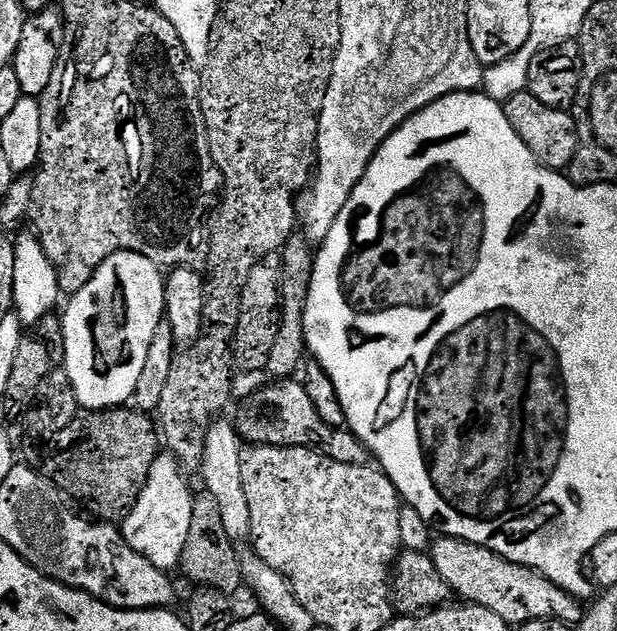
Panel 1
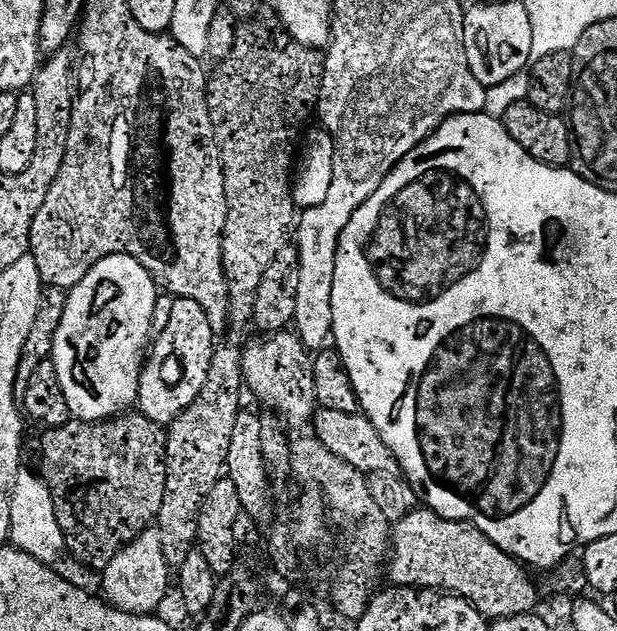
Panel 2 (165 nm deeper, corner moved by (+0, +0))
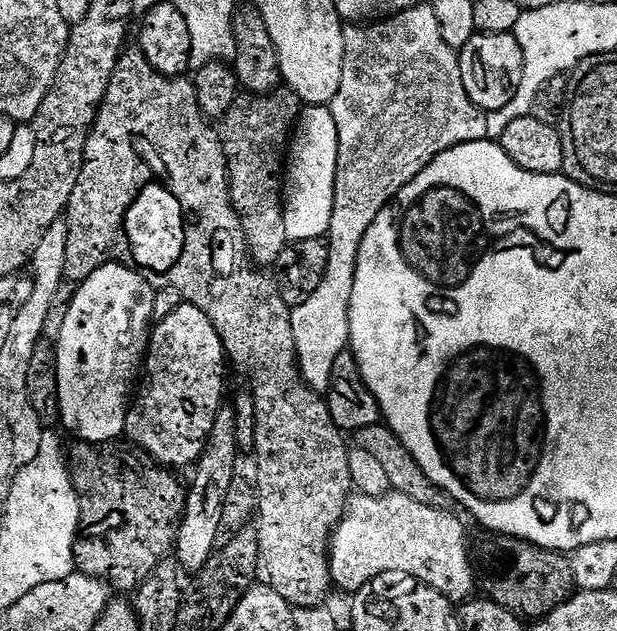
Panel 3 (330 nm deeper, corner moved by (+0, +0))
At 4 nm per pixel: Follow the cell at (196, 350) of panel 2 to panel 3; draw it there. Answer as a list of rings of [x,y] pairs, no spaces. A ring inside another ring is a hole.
[[[182,303],[178,310],[174,310],[174,314],[170,314],[170,318],[159,321],[151,329],[146,349],[146,367],[142,372],[144,389],[141,390],[140,397],[137,400],[135,397],[134,403],[129,407],[128,417],[124,423],[127,439],[136,447],[149,452],[153,460],[169,469],[177,470],[176,468],[184,468],[187,464],[188,467],[195,465],[204,449],[208,447],[208,435],[210,430],[214,430],[216,416],[225,403],[224,360],[226,364],[222,338],[214,322],[198,306]]]

